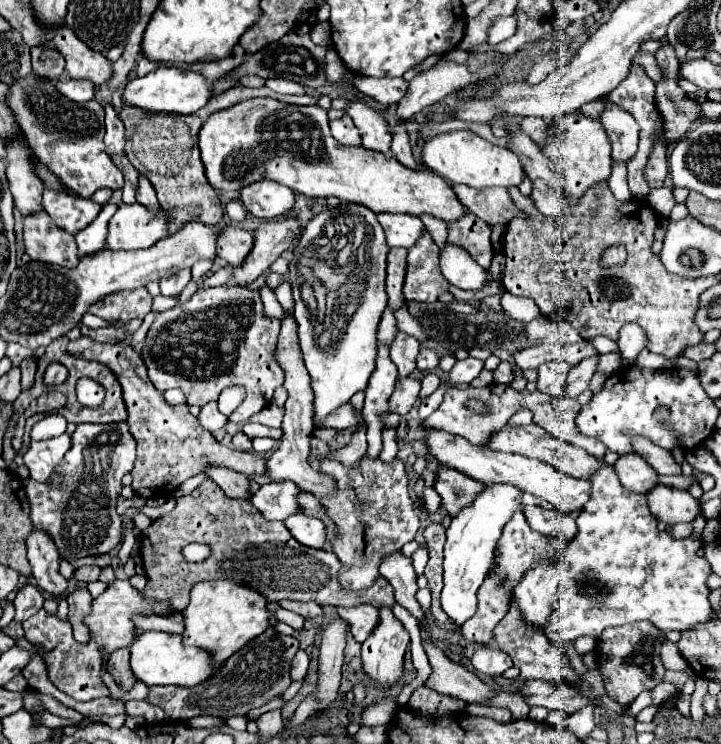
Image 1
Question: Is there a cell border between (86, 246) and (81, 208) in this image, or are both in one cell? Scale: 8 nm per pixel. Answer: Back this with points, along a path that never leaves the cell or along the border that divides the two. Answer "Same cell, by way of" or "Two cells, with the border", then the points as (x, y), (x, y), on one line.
Two cells, with the border (73, 234), (81, 231), (84, 227), (87, 227), (87, 224), (93, 222), (102, 210), (103, 204)

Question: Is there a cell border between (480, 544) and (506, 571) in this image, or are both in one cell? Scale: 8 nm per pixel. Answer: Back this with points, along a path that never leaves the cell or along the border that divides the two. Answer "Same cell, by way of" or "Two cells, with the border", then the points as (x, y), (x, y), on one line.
Two cells, with the border (495, 559), (495, 548), (497, 548), (506, 523), (512, 519), (516, 511), (521, 510)

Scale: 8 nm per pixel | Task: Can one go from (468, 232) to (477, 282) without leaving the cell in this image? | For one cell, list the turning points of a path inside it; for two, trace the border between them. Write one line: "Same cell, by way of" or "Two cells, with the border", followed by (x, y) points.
Two cells, with the border (447, 240), (450, 243), (462, 246), (464, 249), (466, 249), (466, 251), (468, 251), (468, 253), (479, 263), (479, 266), (482, 266), (488, 272)

